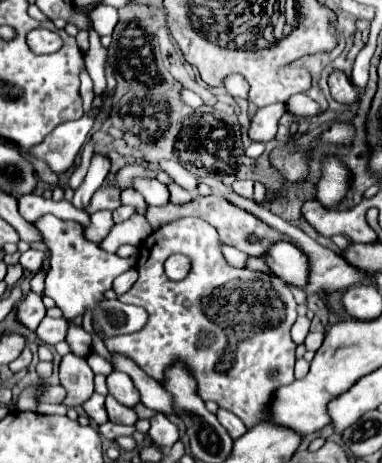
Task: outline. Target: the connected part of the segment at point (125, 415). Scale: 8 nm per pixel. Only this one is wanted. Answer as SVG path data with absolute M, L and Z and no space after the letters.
M110 394L106 396L106 410L108 410L110 422L114 422L114 424L130 424L130 426L134 426L136 420L138 420L134 408L120 404L120 402L118 402L116 398L112 398Z

